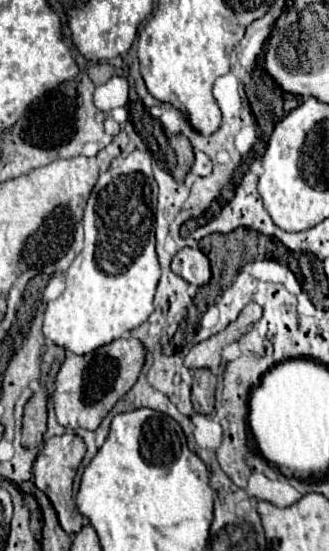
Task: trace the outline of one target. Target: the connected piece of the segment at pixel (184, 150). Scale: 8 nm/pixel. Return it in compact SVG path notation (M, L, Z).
M176 134L176 136L170 136L170 146L174 148L176 152L176 158L178 158L178 168L172 172L172 176L184 176L184 164L190 164L194 162L194 152L192 152L192 144L186 136L182 134Z

